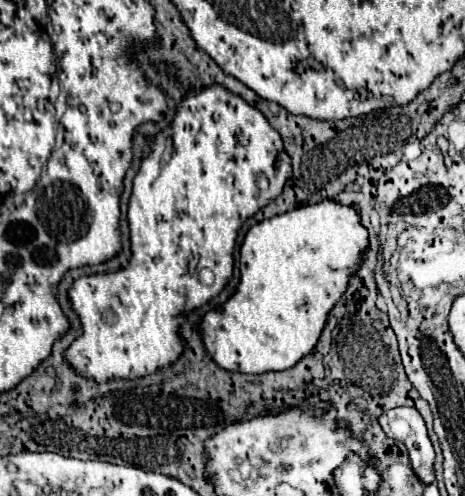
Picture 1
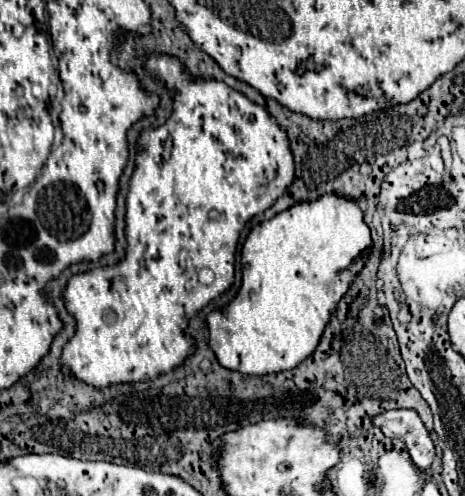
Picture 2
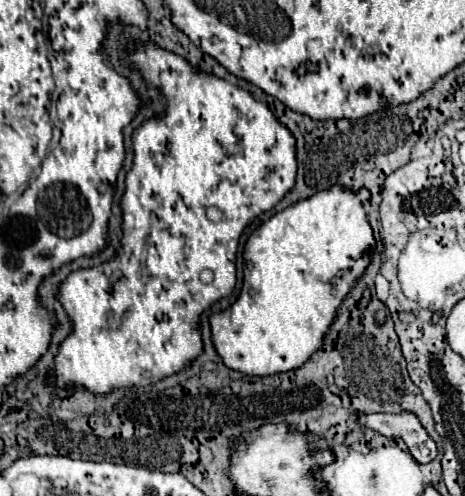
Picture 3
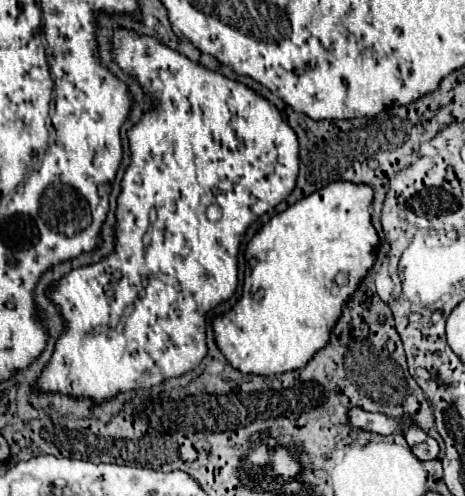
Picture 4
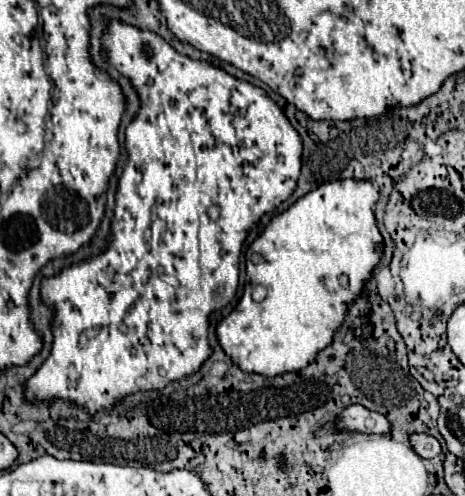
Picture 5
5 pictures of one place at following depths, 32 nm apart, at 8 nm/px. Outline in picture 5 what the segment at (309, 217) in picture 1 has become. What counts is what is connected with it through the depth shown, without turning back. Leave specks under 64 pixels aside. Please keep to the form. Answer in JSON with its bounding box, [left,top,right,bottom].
[216,178,384,376]

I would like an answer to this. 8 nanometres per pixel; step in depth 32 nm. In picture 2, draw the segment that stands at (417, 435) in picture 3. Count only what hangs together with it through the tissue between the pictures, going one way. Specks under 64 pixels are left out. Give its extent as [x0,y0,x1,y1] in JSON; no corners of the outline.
[372,408,436,468]

